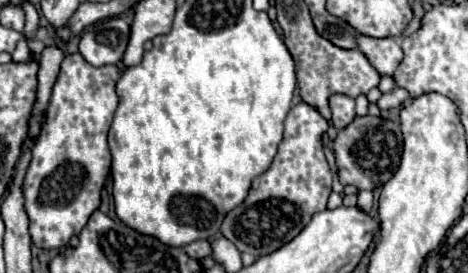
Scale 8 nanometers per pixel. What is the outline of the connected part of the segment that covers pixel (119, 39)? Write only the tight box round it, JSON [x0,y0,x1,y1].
[80,18,130,66]

